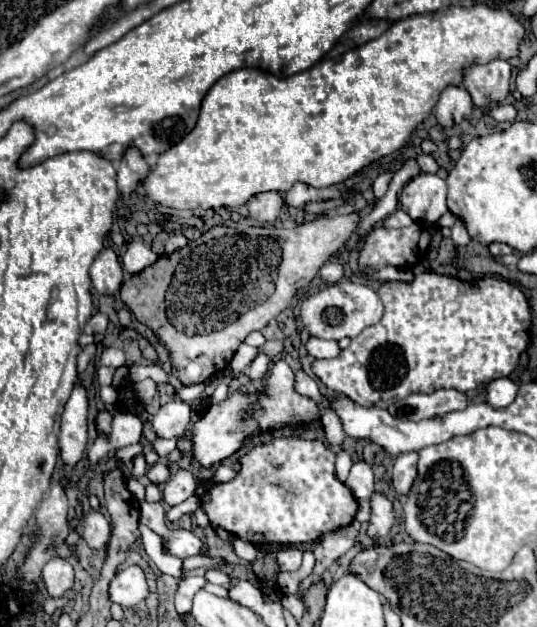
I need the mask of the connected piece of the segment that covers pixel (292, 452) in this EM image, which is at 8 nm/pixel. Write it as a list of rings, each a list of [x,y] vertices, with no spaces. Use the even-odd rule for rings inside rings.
[[[277,437],[275,443],[255,447],[239,461],[241,471],[237,473],[237,477],[229,483],[219,483],[211,487],[201,499],[201,507],[207,513],[211,527],[221,527],[253,545],[261,543],[299,545],[299,543],[321,541],[325,533],[349,525],[357,513],[357,501],[351,489],[335,477],[335,453],[323,441]]]

